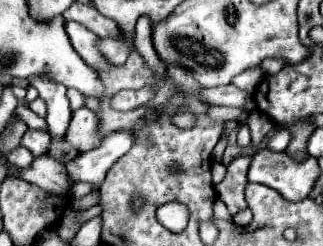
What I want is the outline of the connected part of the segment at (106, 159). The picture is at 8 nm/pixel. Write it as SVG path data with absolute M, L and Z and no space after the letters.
M114 131L108 135L98 149L88 153L80 153L76 159L66 163L68 175L72 181L86 181L92 185L92 191L100 191L100 185L106 177L106 171L112 163L124 155L132 147L132 133L128 131Z

